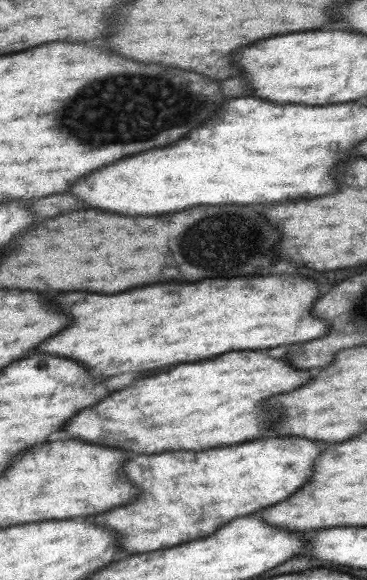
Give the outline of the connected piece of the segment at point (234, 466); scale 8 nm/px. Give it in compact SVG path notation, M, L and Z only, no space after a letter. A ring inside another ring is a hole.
M264 438L208 452L184 452L184 474L182 452L164 452L152 458L136 456L124 464L124 472L142 494L148 492L150 496L136 496L132 502L100 514L96 524L104 526L106 522L106 526L116 532L120 548L132 554L204 539L216 528L231 523L232 518L247 516L286 500L308 482L308 476L312 476L312 462L318 454L320 448L312 440Z

